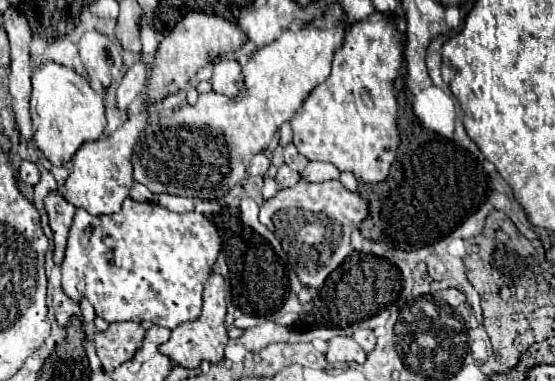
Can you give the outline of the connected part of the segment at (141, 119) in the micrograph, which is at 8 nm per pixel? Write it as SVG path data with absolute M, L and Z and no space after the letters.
M142 114L142 116L130 116L114 134L110 134L108 138L100 138L94 142L86 142L82 144L70 164L70 174L64 182L64 192L62 196L74 204L76 208L84 208L86 212L100 216L100 214L114 214L120 210L122 202L128 198L130 186L134 184L132 180L132 150L134 144L142 132L142 128L146 128L146 124L156 118L156 114Z

